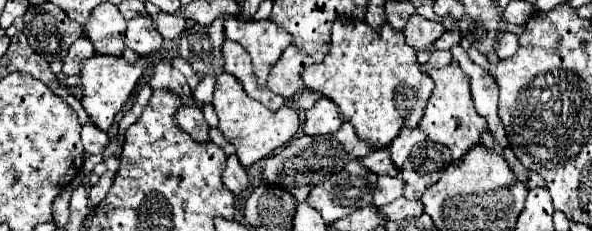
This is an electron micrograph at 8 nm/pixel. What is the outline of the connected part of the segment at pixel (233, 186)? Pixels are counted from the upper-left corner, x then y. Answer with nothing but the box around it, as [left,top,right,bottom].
[221,156,247,194]

